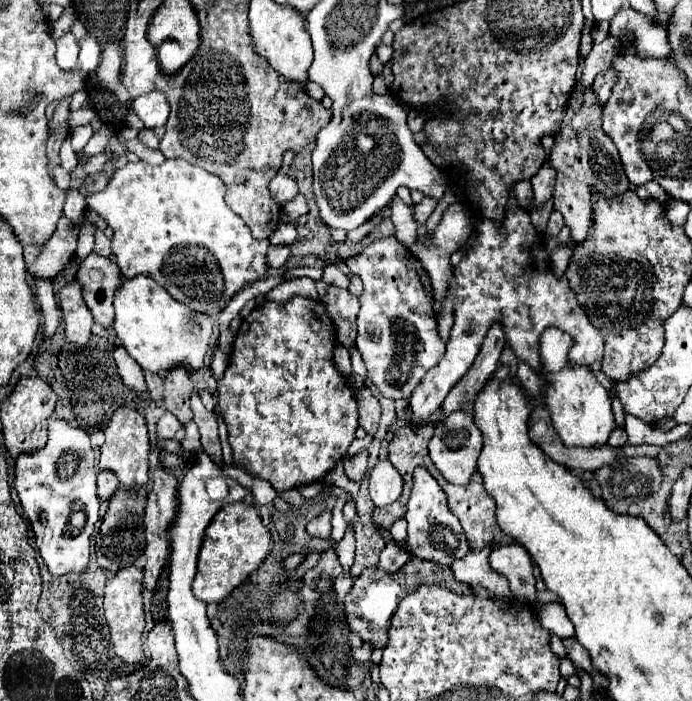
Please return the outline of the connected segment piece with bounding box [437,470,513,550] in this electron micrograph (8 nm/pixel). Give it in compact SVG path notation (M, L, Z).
M477 470L467 486L449 484L443 476L439 476L437 482L441 484L443 492L447 494L449 508L451 508L451 512L459 518L459 522L461 522L461 526L463 526L467 538L469 538L471 550L479 550L481 546L485 546L485 544L487 544L489 540L493 540L493 538L499 540L499 544L511 544L511 542L513 542L509 536L501 534L501 528L497 526L497 520L495 520L495 502L493 502L493 498L485 492L483 478L481 478L481 474L479 474Z

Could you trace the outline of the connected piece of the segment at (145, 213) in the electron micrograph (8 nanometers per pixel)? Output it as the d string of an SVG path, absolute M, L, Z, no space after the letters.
M165 160L161 166L151 166L145 162L129 162L125 168L119 168L115 172L115 176L111 178L109 186L103 192L97 192L93 196L87 198L87 206L91 210L95 210L99 216L103 216L107 220L107 224L113 228L113 238L111 238L111 252L117 256L117 266L123 274L123 278L135 278L139 274L145 274L149 278L153 278L155 282L159 282L161 286L165 286L165 290L171 292L173 298L177 298L177 302L189 306L191 310L209 314L209 316L217 316L227 304L229 300L235 296L235 292L239 292L241 288L245 288L247 284L265 278L265 272L269 268L267 264L267 250L269 250L269 240L255 240L251 236L251 230L247 228L247 224L225 204L223 200L225 196L225 184L221 182L221 178L217 178L215 174L189 164L187 160Z

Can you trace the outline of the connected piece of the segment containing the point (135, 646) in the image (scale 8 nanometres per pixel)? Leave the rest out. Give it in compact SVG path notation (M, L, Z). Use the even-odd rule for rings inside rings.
M129 566L125 570L119 570L111 580L107 580L105 586L105 620L111 630L111 642L115 654L125 664L137 664L143 660L143 630L145 630L145 614L143 614L143 598L141 598L141 578L143 570Z

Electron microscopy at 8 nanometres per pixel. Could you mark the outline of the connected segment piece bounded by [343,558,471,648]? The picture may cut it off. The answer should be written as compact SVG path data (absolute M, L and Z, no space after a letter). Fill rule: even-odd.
M411 558L401 572L397 574L389 574L381 568L367 568L361 572L359 578L355 578L351 592L345 598L345 614L347 614L347 622L349 628L353 632L359 634L359 638L363 642L369 642L373 648L383 648L387 644L387 630L389 630L389 618L395 614L399 600L403 600L407 594L411 594L413 590L417 590L417 586L421 584L435 584L441 588L451 590L453 594L459 596L467 596L471 594L471 586L463 584L459 580L453 578L453 572L449 566L441 566L437 562L429 562L429 560L421 560L421 558Z

